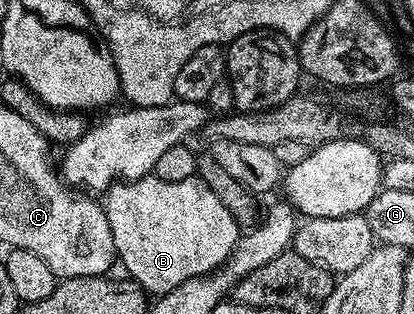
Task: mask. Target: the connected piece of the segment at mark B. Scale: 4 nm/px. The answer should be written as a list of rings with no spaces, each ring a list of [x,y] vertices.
[[[153,175],[140,177],[135,181],[119,180],[105,190],[104,208],[108,215],[108,227],[112,231],[117,260],[130,272],[127,273],[129,280],[150,295],[167,293],[188,279],[213,273],[226,262],[240,236],[240,226],[234,221],[228,207],[224,207],[215,192],[197,176],[180,179],[180,183],[168,183]]]

